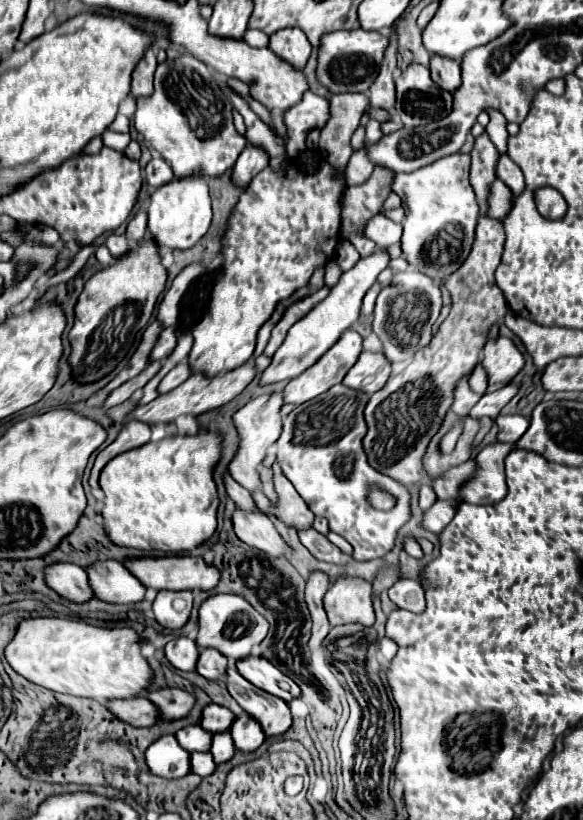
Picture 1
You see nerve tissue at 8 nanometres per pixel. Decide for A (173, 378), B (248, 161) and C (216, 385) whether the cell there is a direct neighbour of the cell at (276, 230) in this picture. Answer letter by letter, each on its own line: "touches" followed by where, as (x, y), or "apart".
A: touches (189, 366)
B: touches (255, 175)
C: touches (222, 373)

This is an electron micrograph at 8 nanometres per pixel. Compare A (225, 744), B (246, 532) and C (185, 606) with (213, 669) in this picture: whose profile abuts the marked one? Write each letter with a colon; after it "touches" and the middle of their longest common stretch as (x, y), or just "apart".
A: apart
B: apart
C: apart

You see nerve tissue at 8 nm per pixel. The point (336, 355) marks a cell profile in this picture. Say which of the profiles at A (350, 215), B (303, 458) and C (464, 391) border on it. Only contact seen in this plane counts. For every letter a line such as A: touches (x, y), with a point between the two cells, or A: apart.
A: apart
B: touches (318, 394)
C: apart

